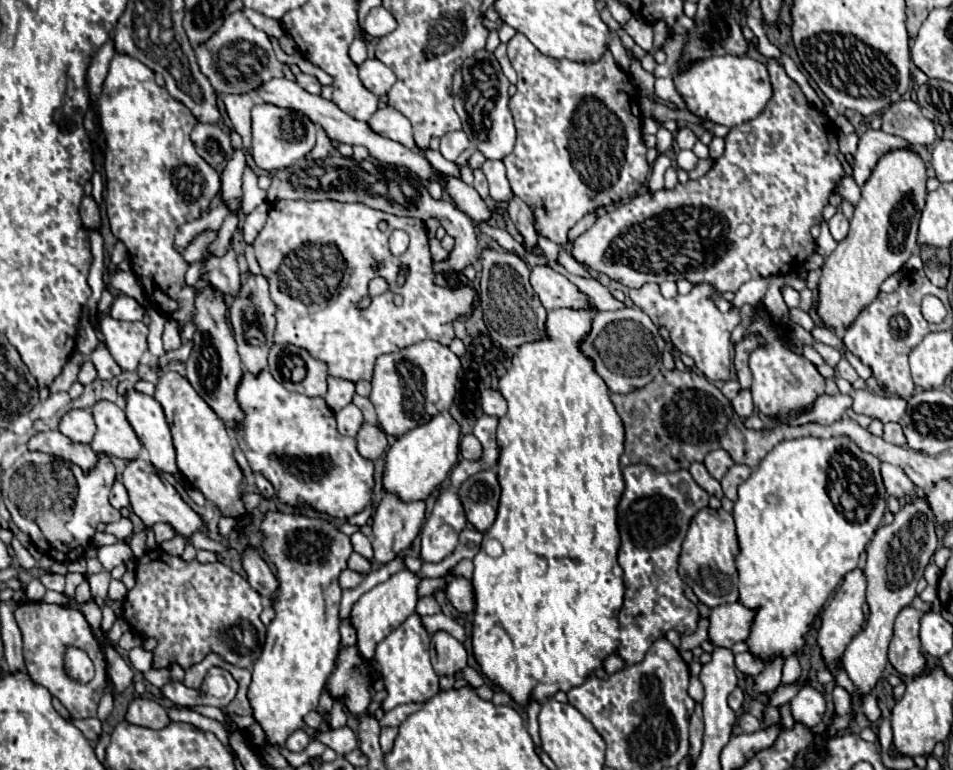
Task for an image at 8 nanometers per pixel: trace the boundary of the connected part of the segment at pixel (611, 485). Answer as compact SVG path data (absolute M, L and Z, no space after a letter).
M558 309L548 313L546 321L546 333L548 337L536 343L524 343L518 347L512 369L498 381L498 389L508 401L508 411L498 423L498 447L500 457L496 463L496 475L500 483L500 505L494 525L484 533L484 541L498 539L504 547L504 553L500 557L488 557L484 549L474 557L474 575L472 575L472 587L474 587L474 611L472 611L472 651L474 659L480 665L482 673L498 687L502 687L510 697L522 705L528 707L530 701L544 703L544 699L554 697L558 691L568 693L572 687L582 685L594 669L600 669L604 659L612 655L618 649L618 611L622 607L624 597L624 581L622 581L622 569L618 565L618 547L620 547L620 535L616 525L616 507L620 501L620 495L624 491L624 479L620 469L620 455L624 453L624 425L618 413L614 411L614 405L610 403L610 393L606 383L600 375L596 375L594 365L590 359L586 359L580 349L578 341L586 337L590 331L590 311L574 311L574 309Z

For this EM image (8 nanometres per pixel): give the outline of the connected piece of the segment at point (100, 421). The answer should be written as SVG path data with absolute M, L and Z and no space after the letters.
M100 401L92 407L92 415L98 429L92 441L94 451L120 459L136 459L140 455L142 443L130 423L126 423L126 415L122 415L120 407L110 401Z

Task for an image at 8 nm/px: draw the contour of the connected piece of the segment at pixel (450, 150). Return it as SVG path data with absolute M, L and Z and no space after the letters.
M452 131L452 133L446 133L440 141L440 153L448 159L448 161L456 161L458 155L468 149L470 141L466 137L464 131Z

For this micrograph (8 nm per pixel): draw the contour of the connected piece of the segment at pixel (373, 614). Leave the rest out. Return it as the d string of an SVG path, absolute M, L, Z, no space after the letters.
M402 569L396 575L392 575L386 583L376 585L374 589L364 593L356 601L356 605L352 607L352 613L350 613L350 623L356 629L356 647L358 647L358 653L364 661L368 661L368 663L374 661L376 645L414 613L414 607L418 601L418 593L416 593L418 581L420 579L412 571Z

